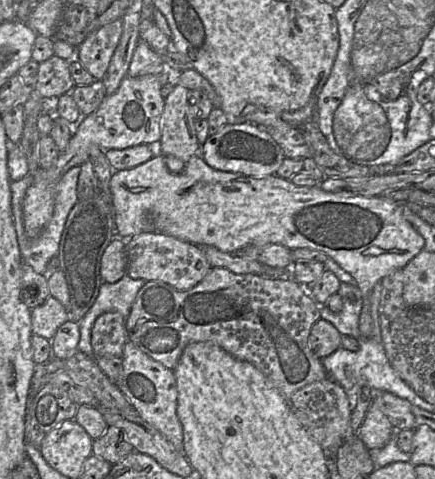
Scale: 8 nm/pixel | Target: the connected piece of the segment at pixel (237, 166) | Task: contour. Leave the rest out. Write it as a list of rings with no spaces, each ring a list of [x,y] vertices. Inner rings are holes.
[[[228,122],[201,145],[200,155],[212,168],[251,177],[276,175],[285,154],[280,145],[265,129],[251,122]]]

